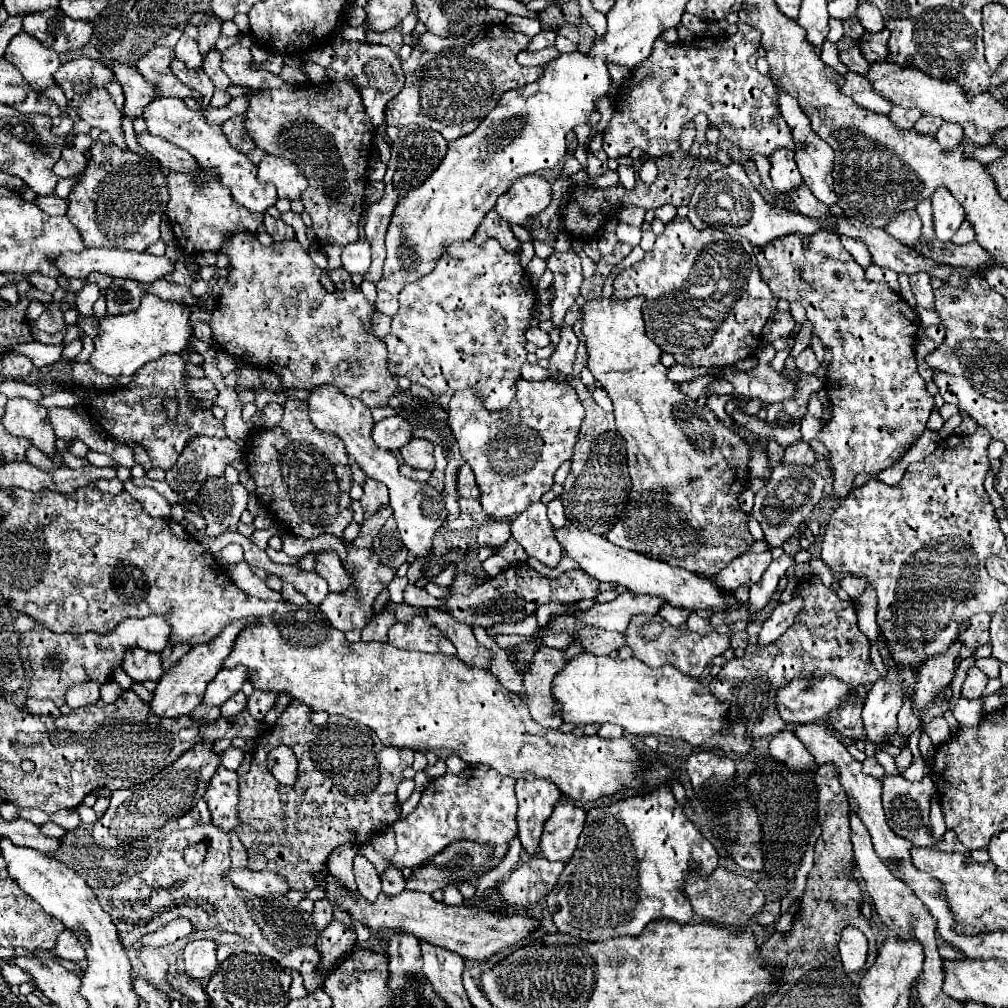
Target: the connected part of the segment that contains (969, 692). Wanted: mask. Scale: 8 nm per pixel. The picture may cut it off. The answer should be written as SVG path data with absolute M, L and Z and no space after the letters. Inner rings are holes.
M972 665L972 667L968 669L966 681L964 681L964 685L962 685L962 695L968 697L968 699L978 699L978 697L984 693L986 683L988 683L988 677L986 677L976 665Z

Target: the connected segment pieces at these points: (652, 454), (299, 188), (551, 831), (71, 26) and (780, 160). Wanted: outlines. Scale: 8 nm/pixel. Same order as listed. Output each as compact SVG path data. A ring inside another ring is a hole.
M612 297L608 299L592 299L592 301L586 301L586 305L582 307L582 335L586 337L586 349L588 349L588 369L592 371L594 379L606 389L610 391L610 399L614 401L614 417L616 417L616 423L618 423L618 433L624 437L626 441L626 463L628 463L628 473L630 473L630 479L632 479L632 489L628 493L628 503L624 507L624 511L620 513L620 519L618 523L608 531L608 539L610 543L616 543L618 547L624 547L624 549L632 549L636 553L642 553L650 559L658 559L658 561L664 561L672 567L684 567L686 571L692 571L692 573L702 573L702 575L716 575L718 571L722 571L732 559L740 557L742 553L748 553L752 543L754 543L754 537L750 535L748 527L746 527L746 513L738 507L738 495L744 491L746 483L748 483L748 469L746 469L746 463L748 463L748 447L742 439L738 439L736 433L732 433L714 413L710 407L706 405L698 405L696 399L688 397L686 393L680 391L680 387L676 383L672 383L670 379L666 379L666 373L668 369L660 363L660 347L650 341L646 337L646 329L644 329L644 319L642 319L642 303L644 303L644 297L632 297L632 299L624 299L624 301L614 301Z
M264 155L260 161L258 179L262 183L274 183L278 189L278 199L290 201L300 199L302 191L308 187L304 171L296 163L272 155Z
M568 799L556 803L550 819L544 823L540 839L540 851L548 861L570 861L584 829L584 817L586 811L574 803L568 803Z
M48 9L42 13L30 13L24 17L24 31L34 35L44 47L64 53L80 49L92 35L92 23L76 21L64 15L60 9Z
M778 149L768 155L768 161L770 161L770 179L776 191L790 191L792 187L804 183L800 179L800 171L796 171L792 149Z

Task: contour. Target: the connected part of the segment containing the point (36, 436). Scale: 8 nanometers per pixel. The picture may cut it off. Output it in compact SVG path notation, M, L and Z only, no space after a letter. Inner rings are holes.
M10 399L2 425L10 435L30 439L44 455L56 455L56 435L48 421L48 411L38 403L28 399Z

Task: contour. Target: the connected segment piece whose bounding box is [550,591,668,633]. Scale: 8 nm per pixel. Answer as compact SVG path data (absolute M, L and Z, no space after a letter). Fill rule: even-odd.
M632 591L620 593L614 601L610 603L596 603L588 611L578 611L574 617L562 615L550 623L550 627L558 633L562 631L576 631L584 625L594 625L602 627L608 631L626 631L628 621L632 615L638 613L648 613L656 615L668 601L662 597L652 597L652 595L636 595Z

